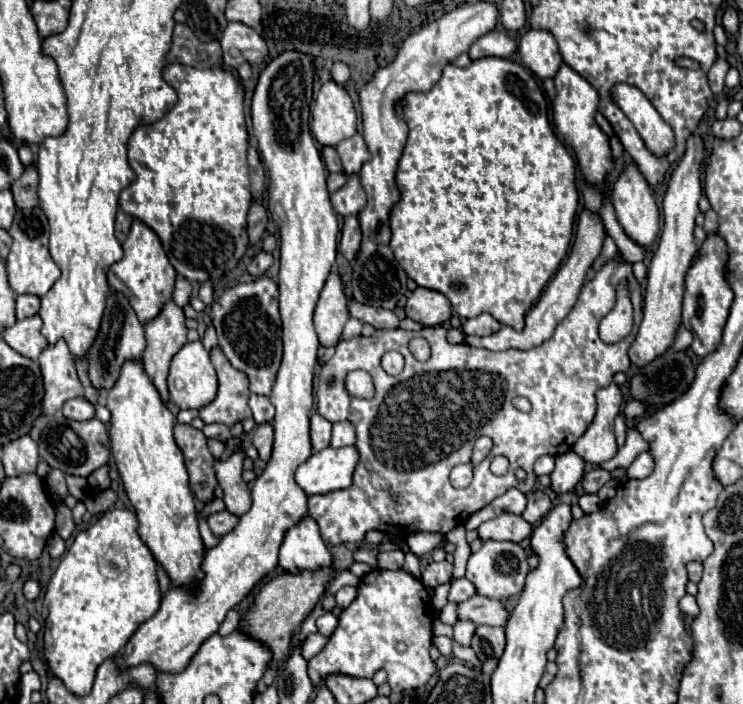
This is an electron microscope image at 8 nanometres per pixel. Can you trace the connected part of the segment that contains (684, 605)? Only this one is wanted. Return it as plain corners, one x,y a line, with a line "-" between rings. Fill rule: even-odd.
686,594
686,596
680,600
680,608
682,608
682,612
684,612
686,616
690,616
690,618
696,618
698,612
700,612
700,608
698,608
698,604
696,604
696,598
690,596
690,594

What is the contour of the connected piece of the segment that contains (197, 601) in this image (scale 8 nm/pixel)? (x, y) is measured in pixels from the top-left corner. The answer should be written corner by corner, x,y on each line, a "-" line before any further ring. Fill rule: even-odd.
290,50
290,52
284,52
284,54
280,54
278,58
274,58
274,60
262,70
260,80
258,80
256,90
254,90
254,98
252,98
254,136
256,136
256,140
258,140
258,150
260,150
260,154
262,154
264,166
268,168
268,174
270,174
270,184
268,184
268,210
270,210
270,214
272,214
272,218
274,218
274,222
278,224
278,230
280,230
280,272
278,272
277,284
278,290
280,290
280,317
282,322
282,342
284,342
284,358
282,358
282,366
280,366
280,370
278,370
278,376
276,376
276,382
274,382
274,388
272,388
272,394
270,394
270,400
272,400
272,404
274,404
274,408
276,408
276,416
274,416
274,422
272,422
272,426
274,426
274,450
272,450
272,458
268,460
264,472
256,478
256,482
254,482
254,486
252,486
252,508
250,508
246,514
242,514
242,516
238,518
238,524
236,524
234,530
230,530
228,534
224,534
224,536
220,538
220,542
218,542
212,550
206,550
206,558
204,558
202,564
200,564
200,570
204,572
204,578
200,578
194,586
172,586
172,588
168,590
168,594
164,596
164,600
162,600
158,612
156,612
150,620
146,620
146,622
134,632
134,636
128,640
124,652
118,656
120,668
124,668
124,664
126,664
126,666
136,666
136,664
142,664
142,662
150,662
150,664
154,664
154,668
160,670
160,672
182,672
182,670
186,668
186,664
190,662
190,658
192,658
192,656
196,654
196,650
200,648
200,644
202,644
208,636
212,636
214,632
218,632
222,620
226,618
226,612
228,612
230,608
234,608
236,604
240,604
242,598
246,598
248,592
254,588
254,584
260,582
268,572
272,572
272,570
278,566
278,550
280,550
280,544
282,544
282,540
284,540
286,528
294,526
302,516
306,516
308,496
306,496
304,490
296,484
294,472
296,472
296,468
298,468
302,462
306,462
306,460
310,458
310,454
312,454
310,432
308,432
308,430
310,430
308,414
310,414
310,408
312,408
312,402
314,402
314,398
312,398
312,378
314,378
314,366
316,366
316,362
318,362
318,356
316,356
316,352
318,352
318,336
316,336
316,332
314,332
312,314
314,314
314,308
316,308
316,302
318,302
318,294
320,294
320,290
324,288
324,282
326,282
326,278
328,278
328,274
330,274
330,270
332,270
332,264
334,264
334,260
336,260
336,238
338,238
338,218
336,218
336,212
332,210
330,196
328,196
328,190
326,190
326,168
324,168
324,162
322,162
320,152
318,152
318,148
316,148
316,140
312,138
310,128
308,128
310,102
312,102
312,80
314,80
314,60
312,60
310,56
306,56
306,54
302,54
302,52

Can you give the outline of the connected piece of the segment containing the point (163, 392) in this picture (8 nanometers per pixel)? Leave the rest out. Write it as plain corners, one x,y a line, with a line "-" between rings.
168,300
160,314
144,324
146,332
146,350
142,354
142,364
146,374
152,378
154,386
158,388
162,400
168,400
166,376
170,368
172,356
186,344
188,328
184,324
186,316
174,300

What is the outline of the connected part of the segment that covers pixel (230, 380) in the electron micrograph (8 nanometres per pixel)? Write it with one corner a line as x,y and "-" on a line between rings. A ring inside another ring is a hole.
214,346
210,350
210,358
218,374
218,394
210,404
200,408
200,418
206,424
236,424
250,418
248,376
228,362
220,346

